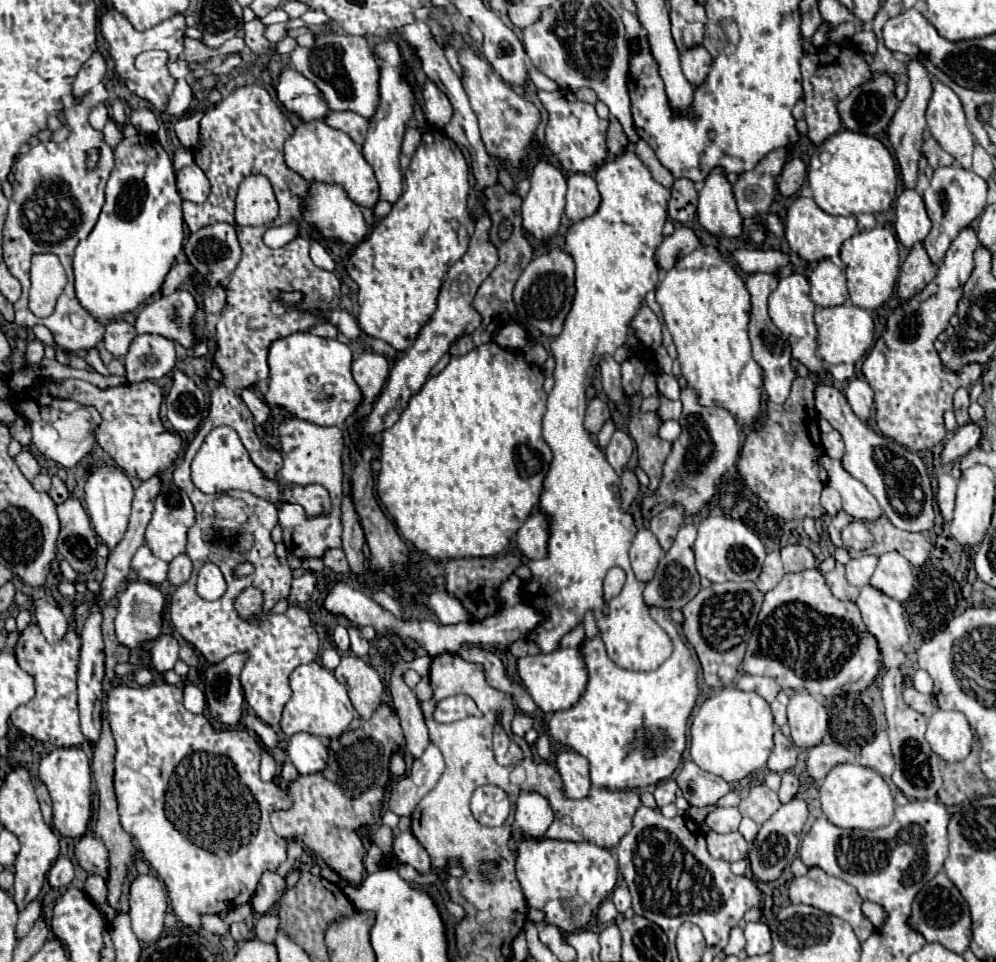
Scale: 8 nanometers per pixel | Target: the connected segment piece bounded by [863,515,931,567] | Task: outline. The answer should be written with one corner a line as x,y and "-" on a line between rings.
885,515
879,517
875,523
871,523
871,535
875,539
871,551
863,551
863,553
883,555
889,551
897,551
905,559
909,559
913,567
921,567
931,551
931,543
927,543
923,533
901,531
893,527
893,523

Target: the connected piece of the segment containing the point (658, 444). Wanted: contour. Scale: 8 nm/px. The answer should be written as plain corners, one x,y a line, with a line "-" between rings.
637,411
635,415
631,415
627,423
627,429
637,443
637,455
639,455
637,465
651,479
649,489
653,491
661,483
661,475
663,475
661,467
671,451
671,443
663,441
657,433
659,425
661,425
661,417
657,413
643,413
643,411

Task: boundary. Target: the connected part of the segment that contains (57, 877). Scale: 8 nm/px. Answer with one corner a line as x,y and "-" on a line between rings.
59,857
55,859
55,863
47,873
47,883
51,887
67,887
73,881
73,875
75,875
73,863
67,857

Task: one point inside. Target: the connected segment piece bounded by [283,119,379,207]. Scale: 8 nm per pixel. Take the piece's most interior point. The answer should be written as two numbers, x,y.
316,151

